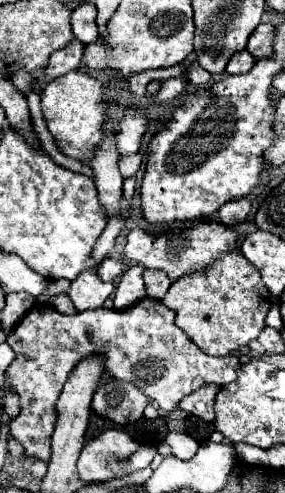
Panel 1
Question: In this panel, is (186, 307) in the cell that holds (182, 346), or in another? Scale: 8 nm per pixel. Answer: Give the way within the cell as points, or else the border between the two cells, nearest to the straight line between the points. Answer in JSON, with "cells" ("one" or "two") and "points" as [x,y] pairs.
{"cells":"two","points":[[161,301],[163,306],[174,312],[174,323],[179,328],[182,328],[182,331],[205,354],[214,357],[225,357],[232,353],[238,354]]}

